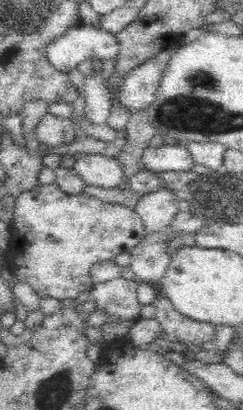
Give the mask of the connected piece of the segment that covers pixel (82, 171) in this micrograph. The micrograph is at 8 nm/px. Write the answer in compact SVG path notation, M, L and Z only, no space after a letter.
M82 153L74 162L73 171L88 186L97 188L122 188L126 184L121 164L115 157Z

